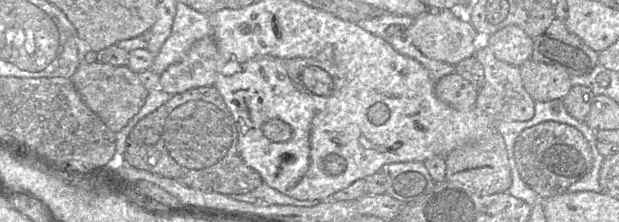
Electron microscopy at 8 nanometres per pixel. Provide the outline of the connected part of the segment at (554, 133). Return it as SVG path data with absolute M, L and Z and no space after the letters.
M556 121L541 122L522 130L515 140L514 159L521 179L540 199L565 193L571 184L589 173L593 166L592 151L584 135L575 127Z

